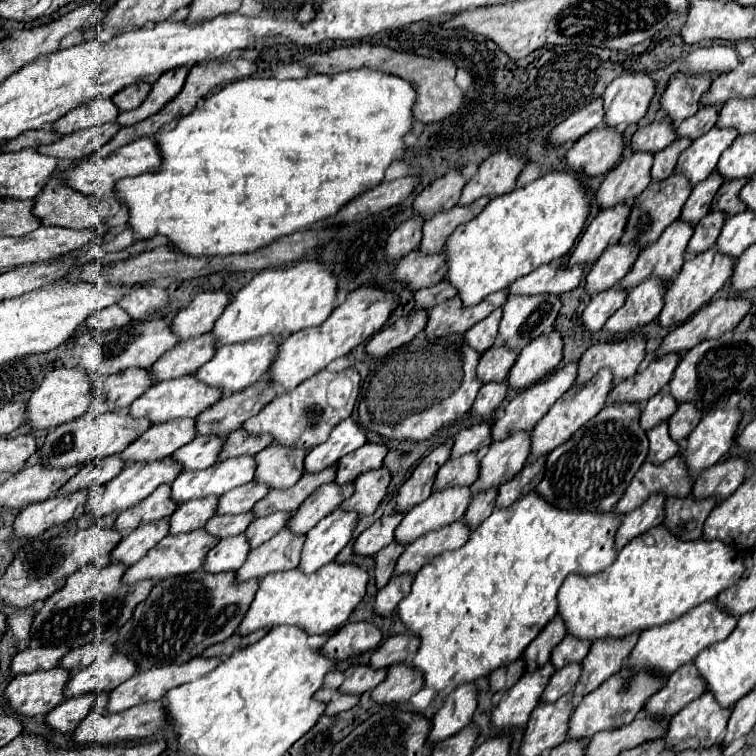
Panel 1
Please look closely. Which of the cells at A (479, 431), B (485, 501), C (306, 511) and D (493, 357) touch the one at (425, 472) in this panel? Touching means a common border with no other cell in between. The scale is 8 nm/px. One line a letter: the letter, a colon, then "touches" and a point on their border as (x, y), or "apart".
A: touches (450, 450)
B: apart
C: apart
D: apart

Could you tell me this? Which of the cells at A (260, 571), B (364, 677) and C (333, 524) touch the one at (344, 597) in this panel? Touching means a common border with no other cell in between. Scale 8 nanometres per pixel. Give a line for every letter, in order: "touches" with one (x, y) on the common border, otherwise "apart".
A: touches (278, 572)
B: apart
C: touches (316, 570)

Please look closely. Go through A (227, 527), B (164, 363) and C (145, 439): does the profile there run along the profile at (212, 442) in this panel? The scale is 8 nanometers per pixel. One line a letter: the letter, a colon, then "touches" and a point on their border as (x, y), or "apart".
A: apart
B: apart
C: touches (183, 445)

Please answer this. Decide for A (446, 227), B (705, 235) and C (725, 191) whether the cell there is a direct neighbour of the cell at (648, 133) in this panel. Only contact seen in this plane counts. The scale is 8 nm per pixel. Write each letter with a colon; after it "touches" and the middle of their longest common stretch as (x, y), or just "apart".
A: apart
B: apart
C: apart

